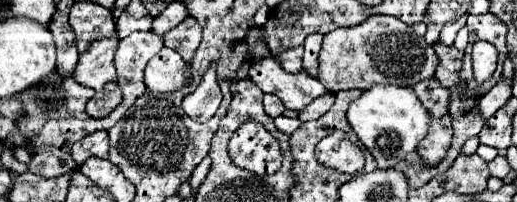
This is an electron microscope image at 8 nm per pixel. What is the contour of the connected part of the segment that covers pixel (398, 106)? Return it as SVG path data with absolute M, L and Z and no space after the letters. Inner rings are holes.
M375 85L373 89L363 91L363 95L349 105L347 121L361 143L375 157L379 169L395 167L407 153L415 151L429 127L429 115L415 91L411 87L397 85Z

